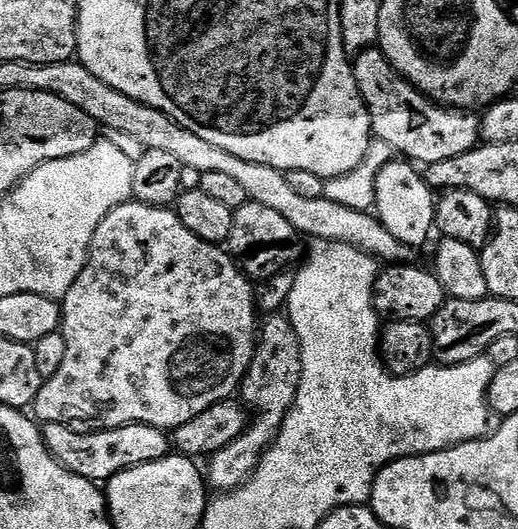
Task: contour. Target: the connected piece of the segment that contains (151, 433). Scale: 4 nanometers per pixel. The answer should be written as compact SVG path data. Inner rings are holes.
M60 423L41 426L42 438L50 454L68 471L95 483L105 483L120 471L140 467L144 463L156 463L160 459L171 456L172 453L172 441L167 430L157 429L151 425L121 425L115 429L102 427L97 430L99 433L81 433L78 429L81 428L74 425L61 425Z

